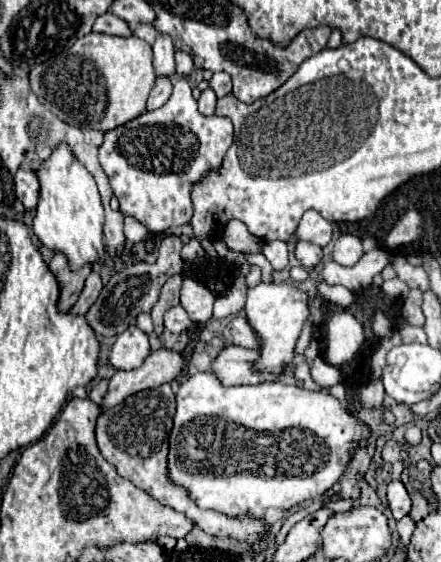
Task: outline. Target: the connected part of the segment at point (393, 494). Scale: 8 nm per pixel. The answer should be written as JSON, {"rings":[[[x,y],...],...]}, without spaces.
{"rings":[[[390,482],[386,496],[388,496],[388,506],[392,510],[394,520],[396,522],[402,520],[410,512],[410,496],[408,496],[404,484],[402,482]]]}

